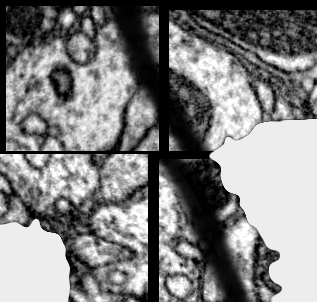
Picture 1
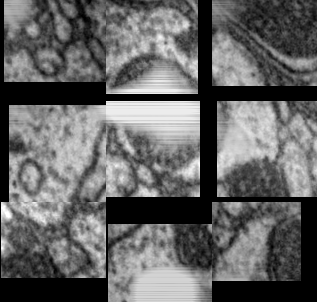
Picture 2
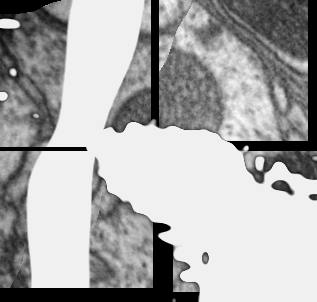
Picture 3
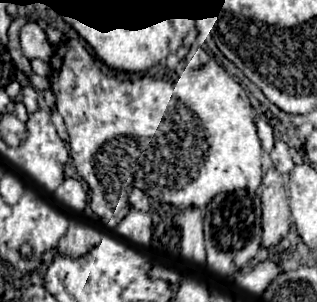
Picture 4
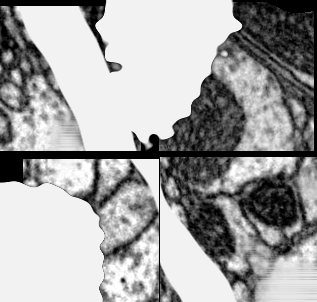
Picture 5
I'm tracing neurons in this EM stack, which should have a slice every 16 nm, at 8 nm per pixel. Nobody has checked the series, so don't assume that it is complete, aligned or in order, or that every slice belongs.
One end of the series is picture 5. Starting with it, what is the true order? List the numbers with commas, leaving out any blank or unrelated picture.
5, 1, 4, 3, 2

